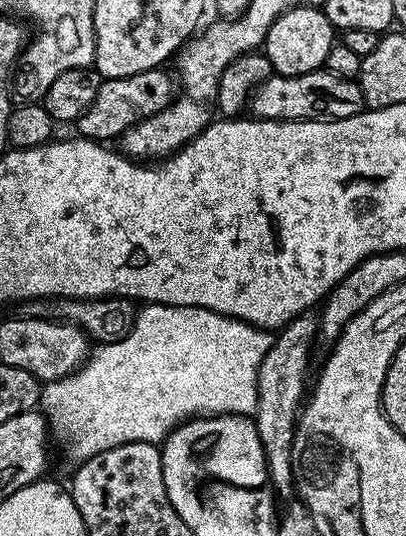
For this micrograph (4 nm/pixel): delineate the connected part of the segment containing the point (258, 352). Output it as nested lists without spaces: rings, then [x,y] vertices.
[[[149,303],[138,308],[135,316],[135,325],[123,339],[115,339],[111,343],[96,346],[90,352],[89,358],[79,370],[72,375],[66,375],[60,379],[46,384],[41,391],[41,410],[47,416],[47,425],[50,434],[67,450],[67,455],[74,461],[91,459],[97,453],[105,453],[109,449],[117,449],[121,445],[130,443],[154,443],[162,444],[163,440],[188,419],[202,417],[204,415],[245,415],[254,416],[259,400],[259,370],[261,363],[265,361],[265,355],[275,343],[275,335],[270,330],[262,327],[254,327],[252,323],[246,323],[240,319],[230,319],[209,309],[200,307],[170,307],[164,303]]]

